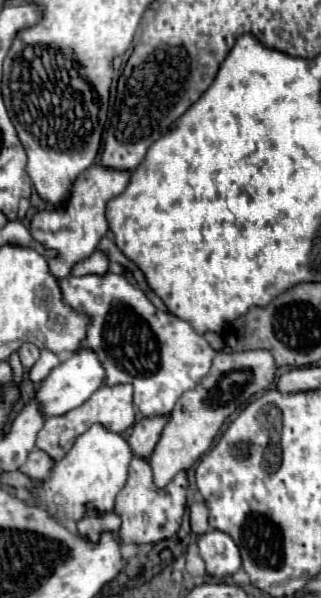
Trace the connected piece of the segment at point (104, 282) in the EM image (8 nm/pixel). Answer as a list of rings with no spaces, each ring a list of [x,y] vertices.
[[[66,276],[60,280],[60,290],[62,302],[90,320],[80,348],[96,352],[104,368],[102,384],[132,384],[134,406],[144,418],[170,414],[176,400],[186,390],[194,390],[208,374],[216,352],[204,336],[196,334],[186,320],[158,310],[146,294],[128,284],[124,276]]]

